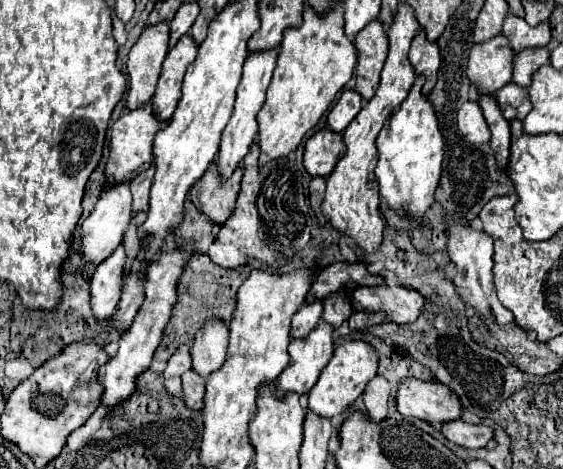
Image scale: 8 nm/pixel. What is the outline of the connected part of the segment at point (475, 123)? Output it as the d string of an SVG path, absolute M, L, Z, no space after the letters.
M466 102L458 110L458 130L470 144L486 144L490 142L490 130L488 124L484 122L482 110L478 102Z

